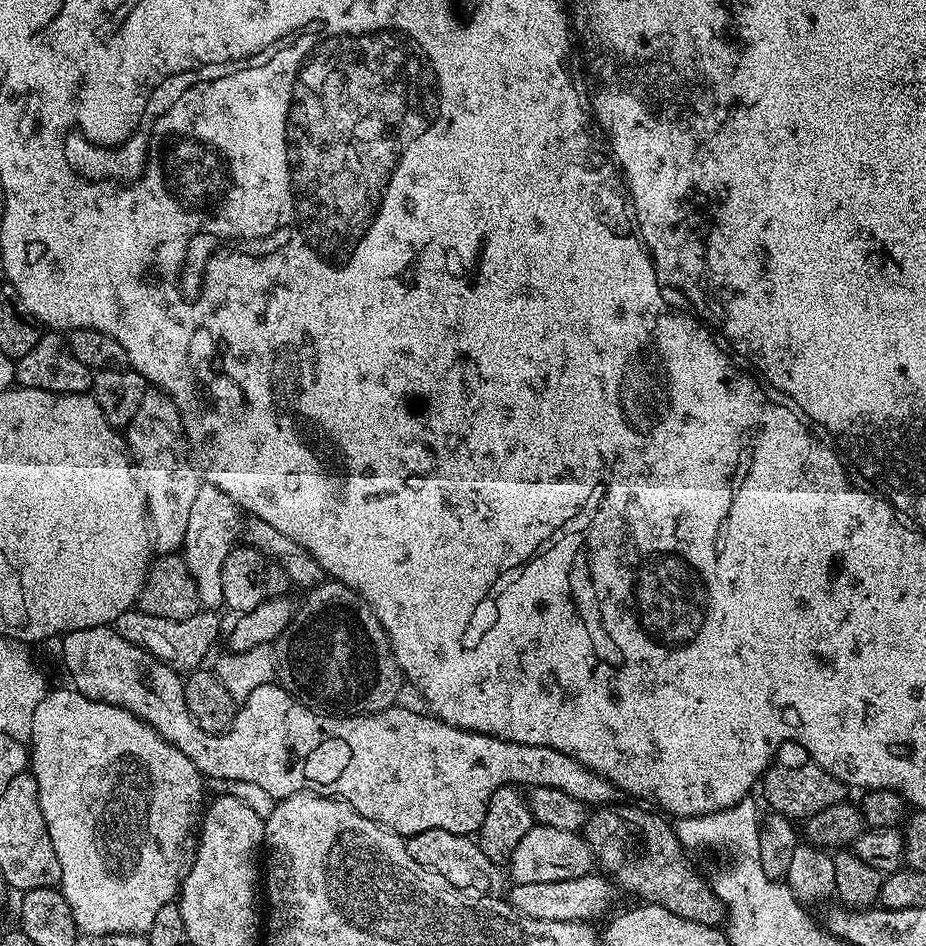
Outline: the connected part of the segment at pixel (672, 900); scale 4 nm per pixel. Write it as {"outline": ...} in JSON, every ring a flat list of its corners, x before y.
{"outline":[[623,802,615,806,600,806,589,815,586,825,586,839,592,848,595,863,600,864,609,877,614,878,615,883,621,889,633,892,637,901,646,904,657,904,670,914,678,914,678,918,686,918,690,922,702,922,706,926,720,926,725,923,726,909,724,903,716,896,711,883,688,861,689,853,686,851,680,839,676,837,676,829,659,811,649,810,644,806,631,808]]}

